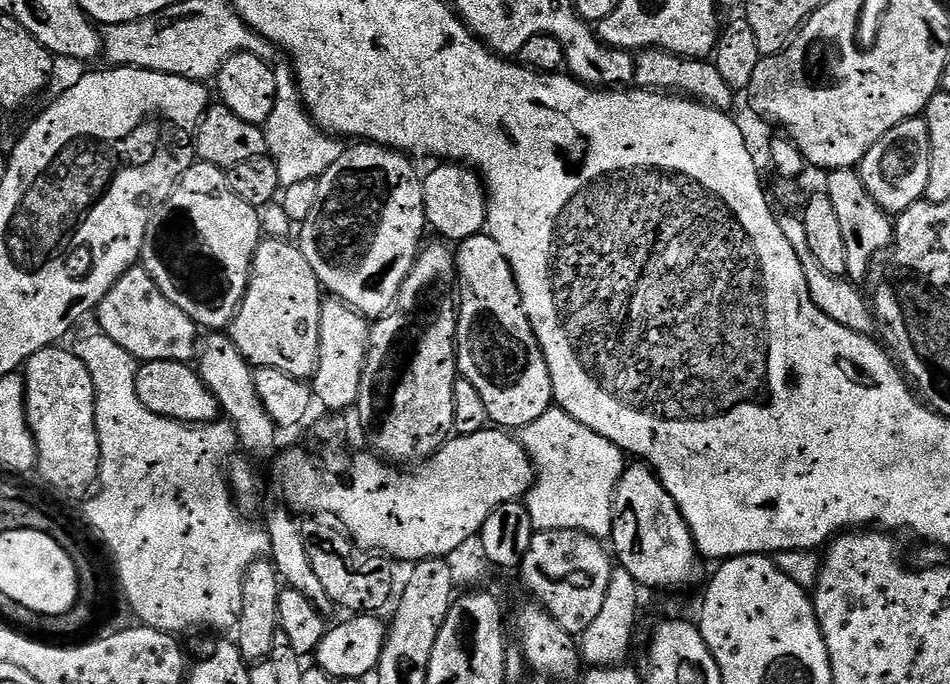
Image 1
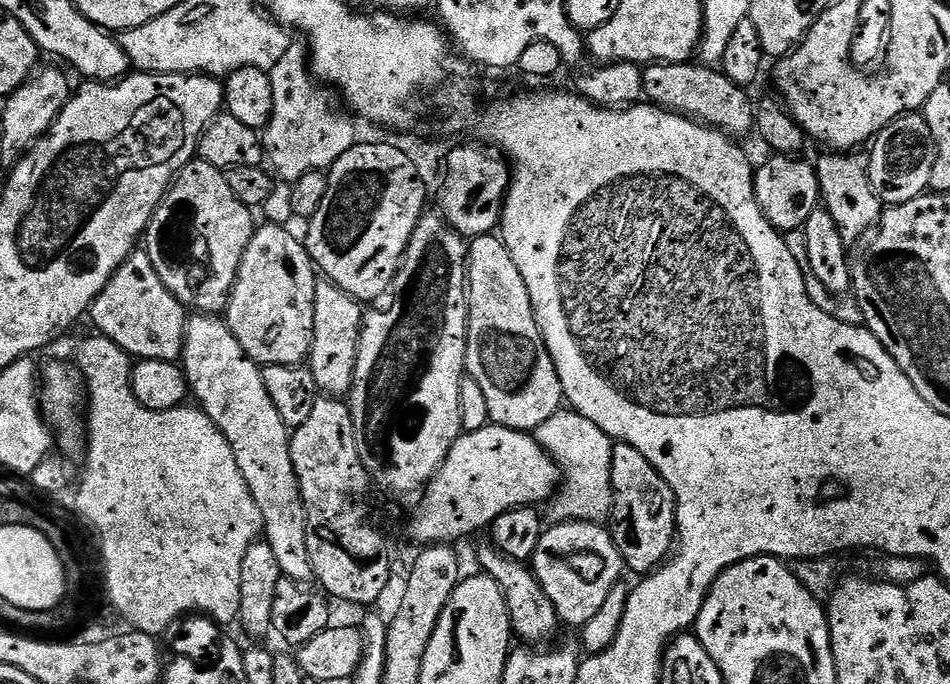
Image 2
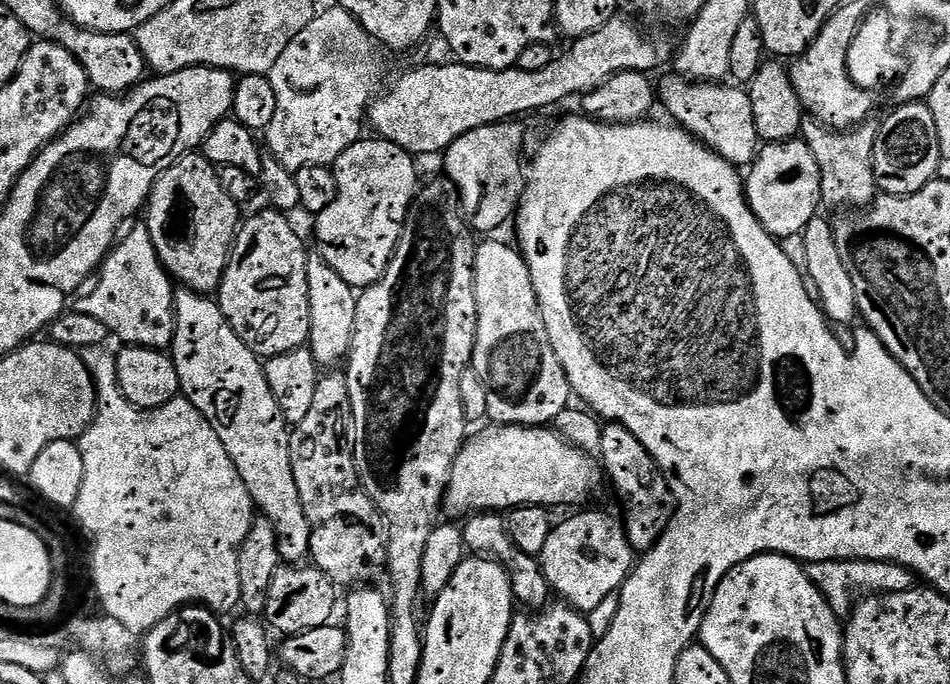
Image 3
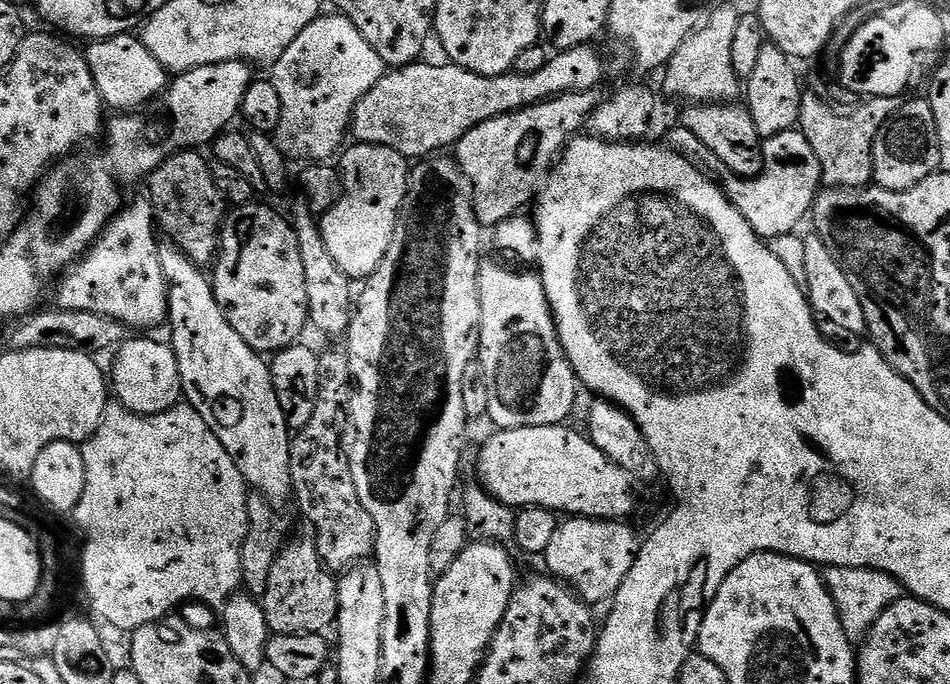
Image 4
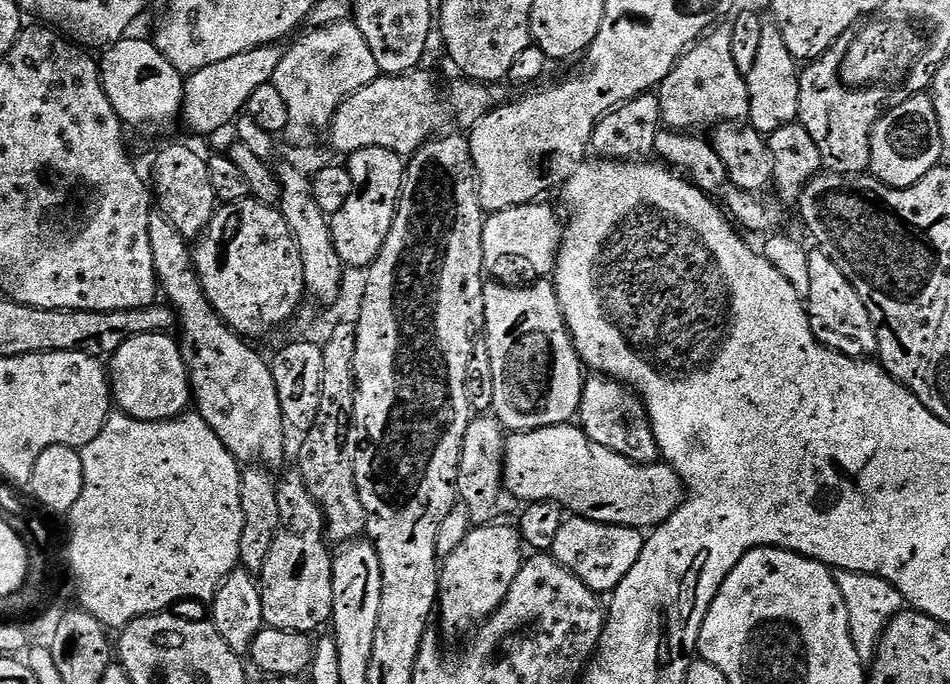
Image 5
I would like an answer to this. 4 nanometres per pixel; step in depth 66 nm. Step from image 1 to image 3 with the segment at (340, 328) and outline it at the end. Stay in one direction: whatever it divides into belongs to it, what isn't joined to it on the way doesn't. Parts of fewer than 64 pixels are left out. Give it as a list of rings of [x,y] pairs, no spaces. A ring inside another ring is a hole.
[[[318,254],[309,255],[306,282],[310,286],[310,334],[306,346],[312,351],[317,365],[332,370],[343,365],[352,350],[358,292]]]

